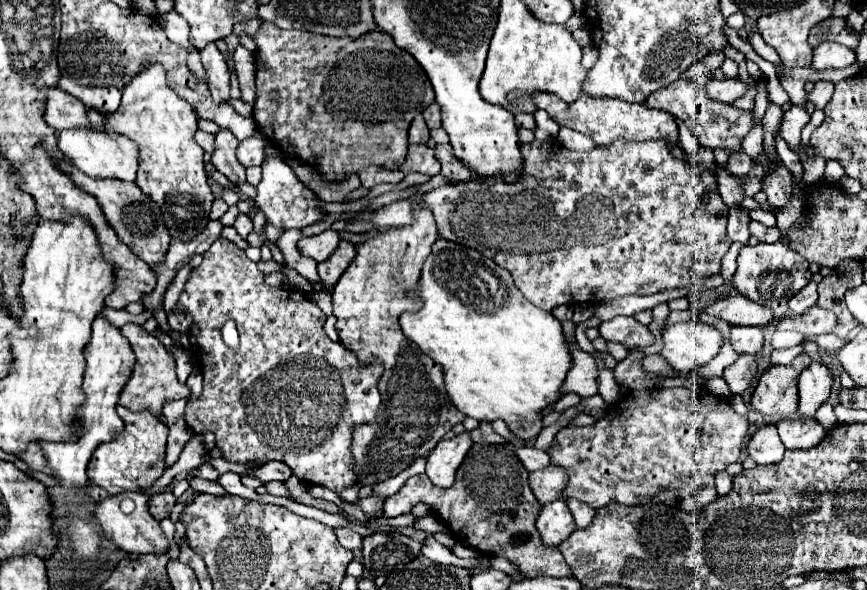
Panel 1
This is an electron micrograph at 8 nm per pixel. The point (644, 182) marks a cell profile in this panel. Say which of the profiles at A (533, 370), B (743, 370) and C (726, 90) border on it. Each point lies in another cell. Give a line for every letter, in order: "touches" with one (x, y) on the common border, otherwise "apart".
A: touches (499, 267)
B: apart
C: apart

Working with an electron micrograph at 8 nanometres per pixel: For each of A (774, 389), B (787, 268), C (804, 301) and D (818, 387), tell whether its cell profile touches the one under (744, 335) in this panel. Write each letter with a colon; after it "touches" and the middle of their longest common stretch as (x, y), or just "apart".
A: apart
B: apart
C: apart
D: apart

